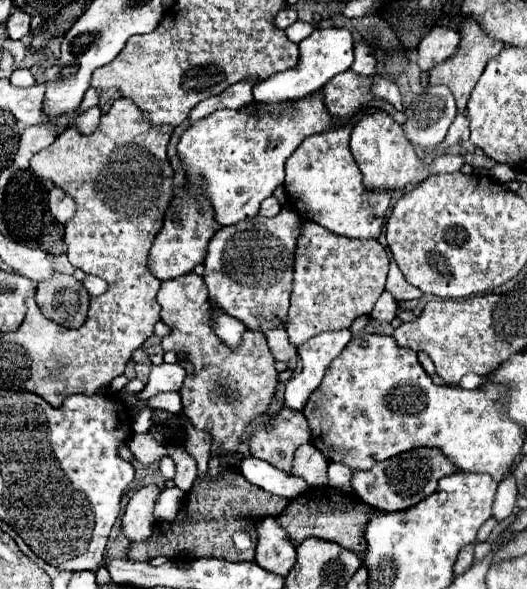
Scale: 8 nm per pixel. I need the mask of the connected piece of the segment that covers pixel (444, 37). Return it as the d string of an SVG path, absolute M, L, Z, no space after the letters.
M435 26L433 30L429 30L423 40L417 46L417 54L419 54L419 68L423 72L431 70L435 64L447 60L455 48L459 46L459 34L455 30L443 28L443 26Z

